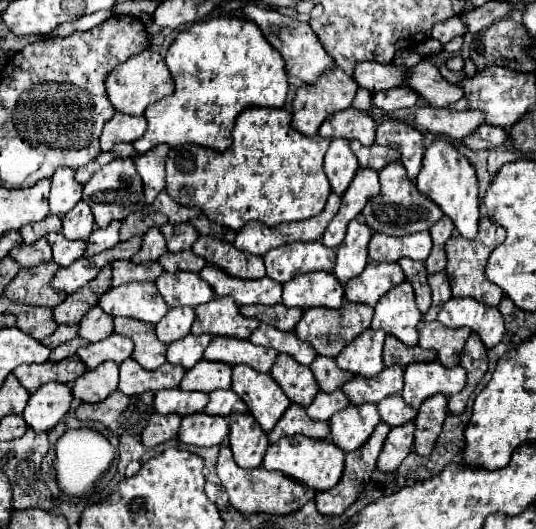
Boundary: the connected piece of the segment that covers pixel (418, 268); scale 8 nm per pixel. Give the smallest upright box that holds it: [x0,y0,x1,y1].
[398,258,432,314]

